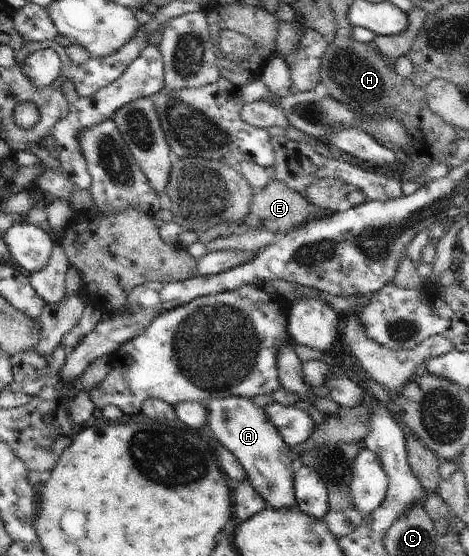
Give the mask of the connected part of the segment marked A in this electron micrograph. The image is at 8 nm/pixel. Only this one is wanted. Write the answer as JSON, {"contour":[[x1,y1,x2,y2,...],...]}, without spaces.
{"contour":[[236,396,208,400,206,407,208,428,237,457,247,480,266,502,266,507,277,510,296,508,293,477,298,462,294,448,281,438,279,431,269,422,264,408,253,404,251,399]]}

